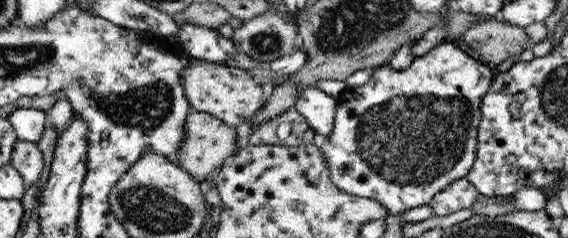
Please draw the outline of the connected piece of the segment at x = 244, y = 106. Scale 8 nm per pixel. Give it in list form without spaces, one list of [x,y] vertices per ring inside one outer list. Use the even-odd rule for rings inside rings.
[[[191,58],[191,64],[180,74],[180,80],[191,111],[212,115],[233,128],[252,120],[267,100],[258,82],[238,68]]]

